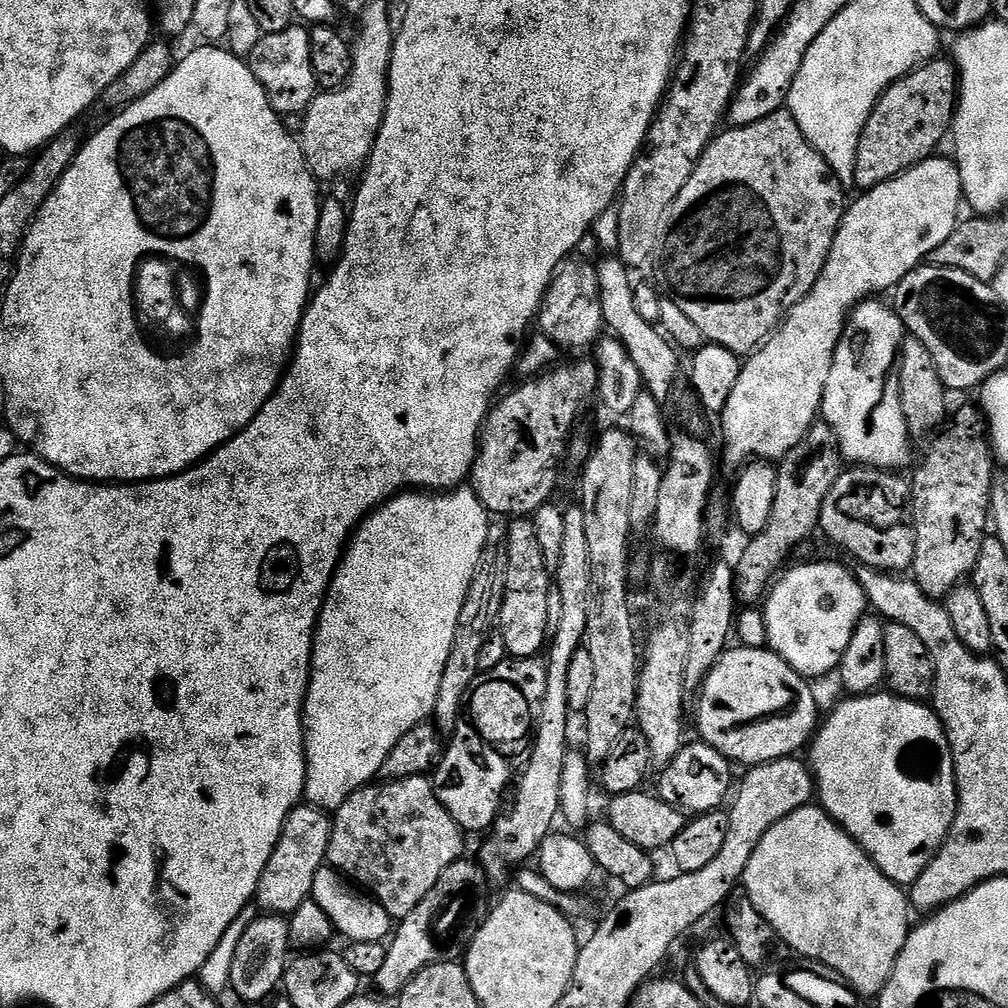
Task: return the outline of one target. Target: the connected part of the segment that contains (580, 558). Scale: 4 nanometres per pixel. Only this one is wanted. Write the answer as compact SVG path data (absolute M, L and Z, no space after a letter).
M583 507L568 508L564 514L566 539L562 546L562 562L554 570L554 588L558 593L558 615L554 620L554 635L546 652L546 698L542 702L542 714L536 723L536 731L526 763L514 784L516 805L504 825L499 825L504 837L497 844L484 844L478 860L486 869L489 881L509 882L508 864L523 865L540 850L540 843L553 831L556 816L561 815L560 799L564 789L564 767L570 751L568 745L568 719L574 716L570 706L570 662L574 654L585 647L584 635L590 622L592 609L592 571L590 570L590 545L586 538L586 518Z

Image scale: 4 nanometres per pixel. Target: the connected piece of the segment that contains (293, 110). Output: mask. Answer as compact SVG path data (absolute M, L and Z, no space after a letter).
M293 26L286 30L263 33L258 46L254 46L252 55L247 57L246 63L254 78L258 78L258 82L266 90L272 108L280 113L281 117L299 117L308 111L310 102L318 95L310 31L307 27Z

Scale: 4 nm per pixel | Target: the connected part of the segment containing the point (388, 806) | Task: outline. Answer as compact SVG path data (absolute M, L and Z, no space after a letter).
M428 776L373 782L365 784L363 788L358 789L354 794L350 794L350 798L346 798L346 802L342 802L342 806L335 809L332 821L332 837L328 843L327 863L335 868L337 872L347 877L349 881L355 882L361 889L371 893L386 910L386 914L391 916L393 921L399 922L403 920L406 914L410 914L410 910L414 910L414 906L418 906L418 902L422 902L422 898L426 898L426 894L430 894L430 890L434 890L434 885L438 883L438 878L442 878L442 874L446 874L448 867L465 855L464 839L466 839L464 829L458 826L458 822L454 822L454 818L448 813L446 806L442 806L442 802L438 802L436 788Z

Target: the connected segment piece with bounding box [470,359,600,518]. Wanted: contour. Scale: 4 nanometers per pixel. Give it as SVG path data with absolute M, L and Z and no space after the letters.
M591 359L560 367L553 367L535 378L525 379L525 384L514 389L509 396L501 395L484 422L476 461L472 464L470 487L493 517L528 518L553 499L552 491L560 480L560 467L564 464L568 439L580 416L580 407L594 400L600 386L600 371Z

